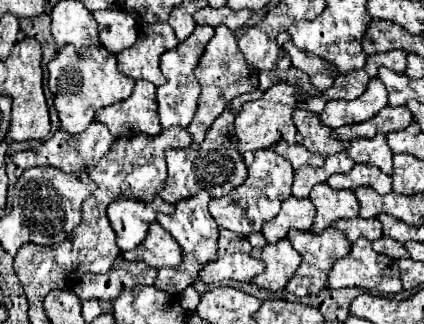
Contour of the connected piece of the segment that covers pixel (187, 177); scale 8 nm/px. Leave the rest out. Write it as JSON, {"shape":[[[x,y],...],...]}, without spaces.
{"shape":[[[260,92],[254,94],[246,94],[246,96],[238,96],[234,98],[226,110],[218,116],[218,120],[210,126],[210,130],[206,132],[206,138],[202,144],[190,144],[188,148],[176,148],[176,150],[168,150],[166,152],[166,164],[168,164],[168,178],[164,182],[164,188],[160,190],[160,198],[168,204],[176,204],[184,198],[192,198],[196,196],[202,188],[208,190],[208,194],[212,198],[220,198],[224,194],[228,194],[230,190],[238,188],[240,184],[244,184],[246,176],[248,176],[248,168],[244,164],[244,158],[240,156],[238,148],[236,148],[236,136],[232,132],[232,124],[236,114],[240,112],[242,104],[248,100],[256,100],[260,96]]]}

